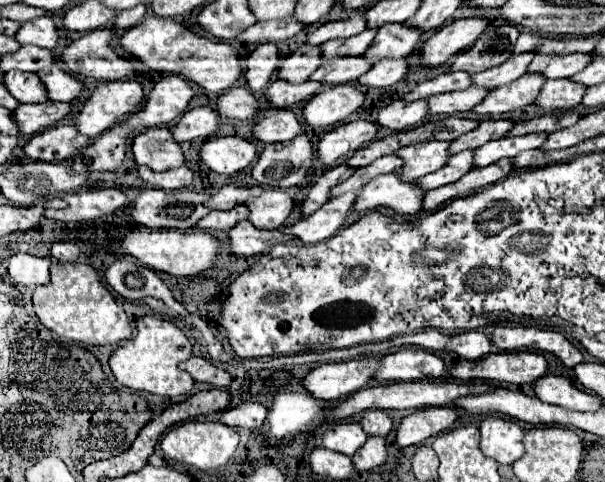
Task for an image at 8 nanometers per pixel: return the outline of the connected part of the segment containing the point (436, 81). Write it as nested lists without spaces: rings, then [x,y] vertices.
[[[448,72],[448,74],[440,74],[424,84],[418,84],[412,92],[408,92],[404,96],[406,102],[414,102],[414,100],[422,100],[422,98],[430,98],[434,94],[444,94],[444,92],[456,92],[456,90],[464,90],[470,86],[470,74],[462,74],[462,72]]]

